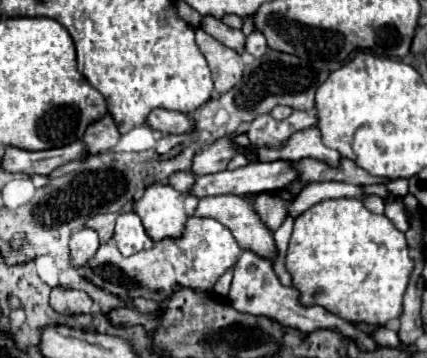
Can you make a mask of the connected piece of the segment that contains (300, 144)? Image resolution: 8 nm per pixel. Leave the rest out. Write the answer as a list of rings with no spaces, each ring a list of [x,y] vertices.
[[[309,128],[293,134],[281,148],[257,148],[259,162],[273,162],[273,160],[303,160],[303,158],[317,158],[327,164],[337,164],[341,154],[331,150],[323,144],[319,128]]]

